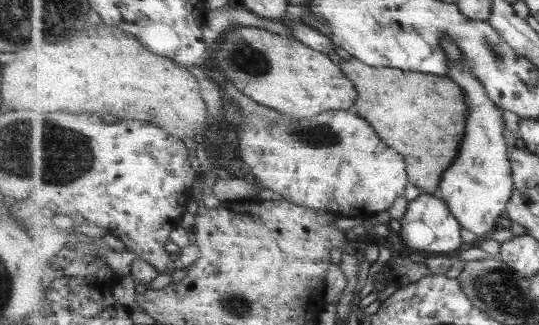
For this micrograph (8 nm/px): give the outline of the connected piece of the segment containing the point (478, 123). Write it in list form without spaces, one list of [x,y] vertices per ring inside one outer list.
[[[448,35],[442,37],[442,46],[448,56],[450,73],[448,76],[463,87],[470,115],[468,115],[468,129],[466,139],[460,149],[460,155],[455,162],[444,172],[439,187],[439,196],[449,205],[451,212],[460,221],[462,227],[476,236],[489,236],[499,226],[498,217],[506,214],[514,189],[515,177],[512,173],[511,150],[504,139],[506,131],[502,109],[492,101],[487,88],[466,69],[462,49],[454,43]]]

